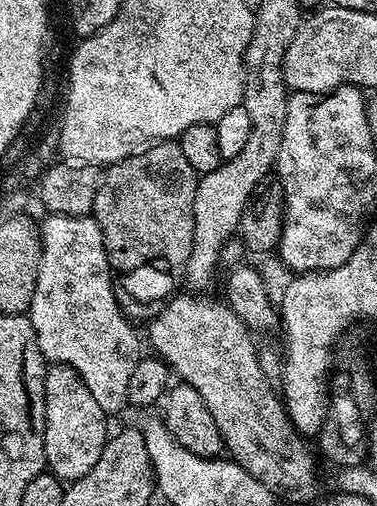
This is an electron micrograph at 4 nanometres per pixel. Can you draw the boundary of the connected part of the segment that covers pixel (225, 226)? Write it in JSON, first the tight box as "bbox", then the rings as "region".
{"bbox":[185,102,287,290],"region":[[[241,102],[249,110],[249,138],[245,141],[245,150],[237,158],[224,160],[217,170],[199,177],[197,194],[193,202],[193,250],[185,269],[187,280],[192,289],[207,290],[211,279],[217,275],[221,248],[238,233],[241,214],[255,193],[256,188],[272,175],[275,159],[281,150],[281,138],[285,130],[287,104],[267,104],[267,102]]]}

